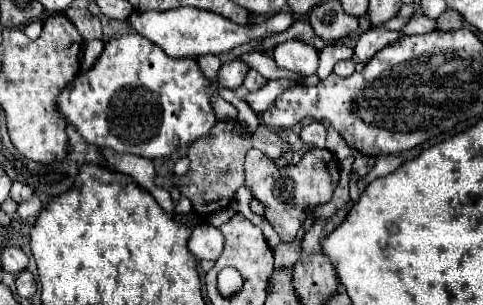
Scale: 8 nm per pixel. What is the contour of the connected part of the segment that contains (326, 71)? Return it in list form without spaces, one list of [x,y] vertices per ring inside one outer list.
[[[329,44],[325,46],[321,52],[319,52],[319,68],[317,68],[317,76],[321,80],[325,80],[331,72],[333,72],[333,66],[339,62],[339,60],[345,60],[345,58],[351,58],[353,56],[353,50],[347,48],[347,46],[341,46],[341,44]]]

